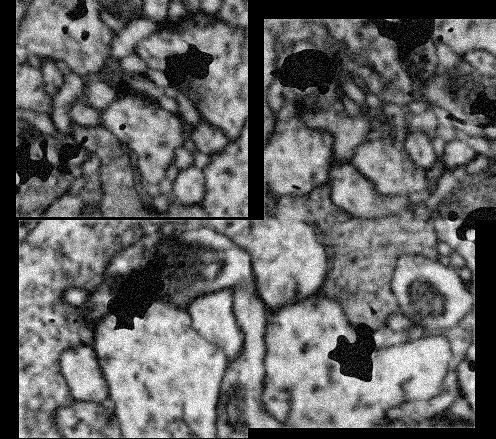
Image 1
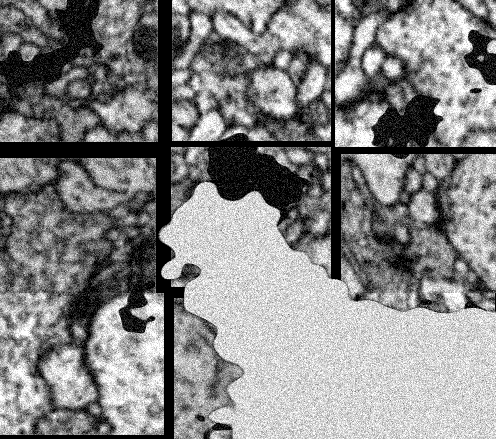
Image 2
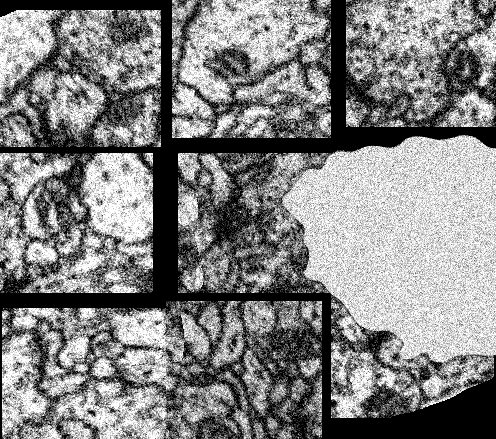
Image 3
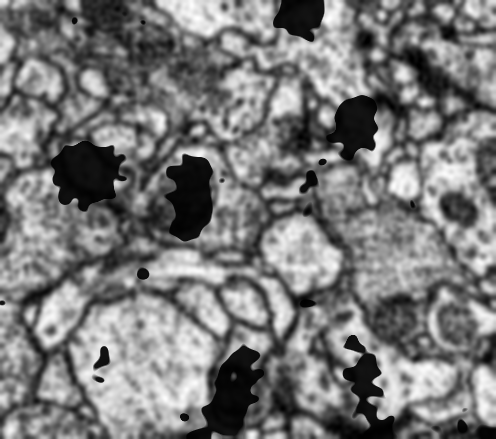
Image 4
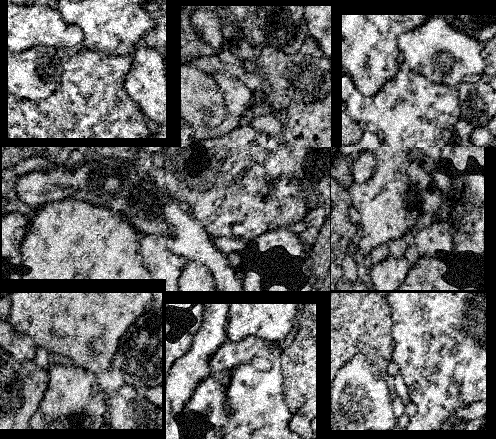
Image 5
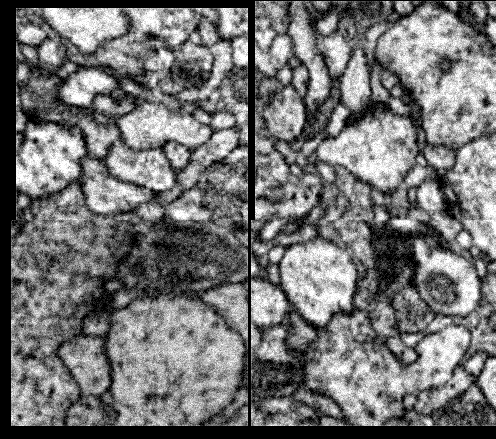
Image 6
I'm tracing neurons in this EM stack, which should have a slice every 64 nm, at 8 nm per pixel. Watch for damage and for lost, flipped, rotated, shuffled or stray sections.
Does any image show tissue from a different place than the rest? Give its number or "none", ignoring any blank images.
none

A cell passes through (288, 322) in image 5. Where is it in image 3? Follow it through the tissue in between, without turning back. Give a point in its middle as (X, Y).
(121, 194)

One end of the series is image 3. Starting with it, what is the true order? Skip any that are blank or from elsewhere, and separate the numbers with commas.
3, 6, 2, 1, 5, 4

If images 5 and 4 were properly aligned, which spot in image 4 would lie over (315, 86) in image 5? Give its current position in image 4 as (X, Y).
(217, 75)

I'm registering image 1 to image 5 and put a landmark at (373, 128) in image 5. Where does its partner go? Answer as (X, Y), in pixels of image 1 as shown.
(42, 58)

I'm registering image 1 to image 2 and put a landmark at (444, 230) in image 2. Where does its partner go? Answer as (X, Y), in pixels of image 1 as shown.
(214, 212)

